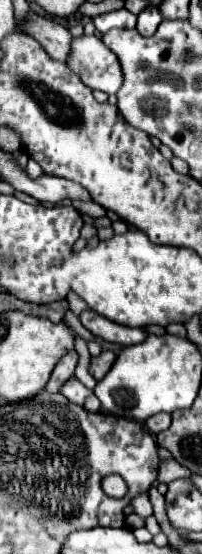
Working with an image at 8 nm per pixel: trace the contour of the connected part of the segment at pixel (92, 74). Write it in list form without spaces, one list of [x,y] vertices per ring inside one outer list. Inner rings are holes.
[[[97,36],[73,38],[73,58],[69,58],[67,66],[91,90],[117,94],[117,90],[121,88],[121,64]]]

